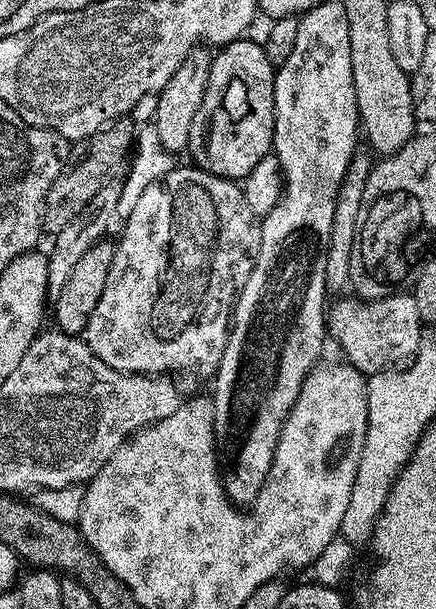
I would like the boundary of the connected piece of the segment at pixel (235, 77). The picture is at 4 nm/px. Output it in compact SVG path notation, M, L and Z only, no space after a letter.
M250 39L232 41L230 45L220 46L220 48L212 54L209 62L207 91L203 95L203 103L199 103L199 111L195 111L195 123L191 123L191 139L189 140L189 148L187 150L188 156L193 156L192 164L196 166L196 168L203 169L207 173L213 173L217 177L244 179L255 167L255 163L259 163L259 159L270 156L273 148L273 79L275 76L275 67L267 59L264 44L257 42L256 45L255 42L249 40Z

